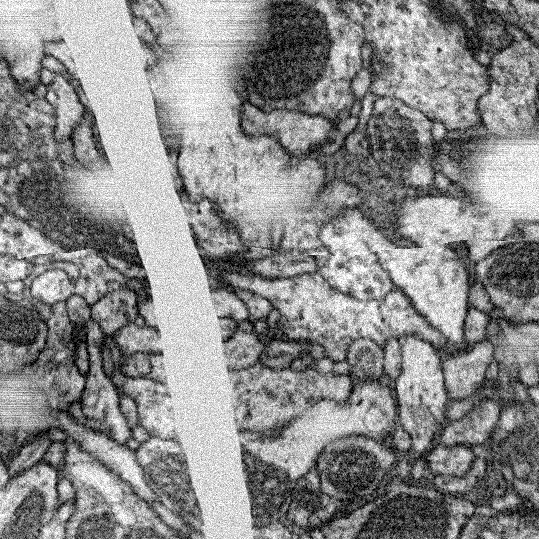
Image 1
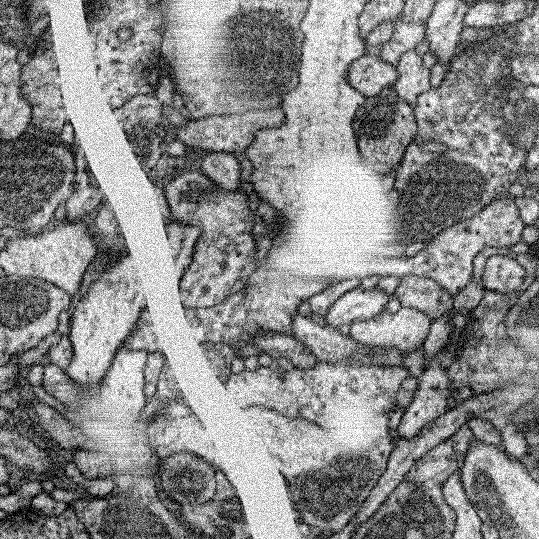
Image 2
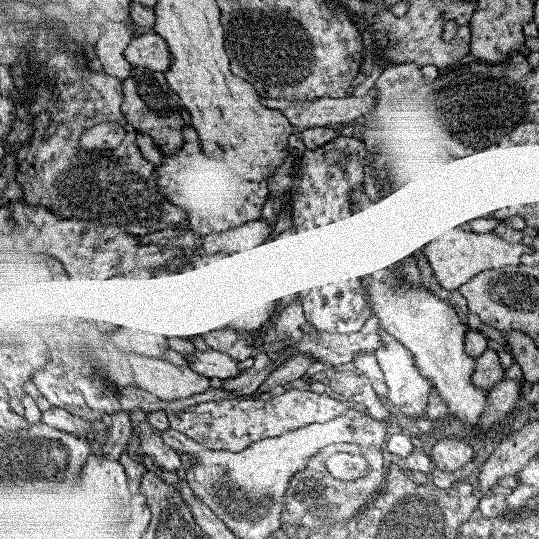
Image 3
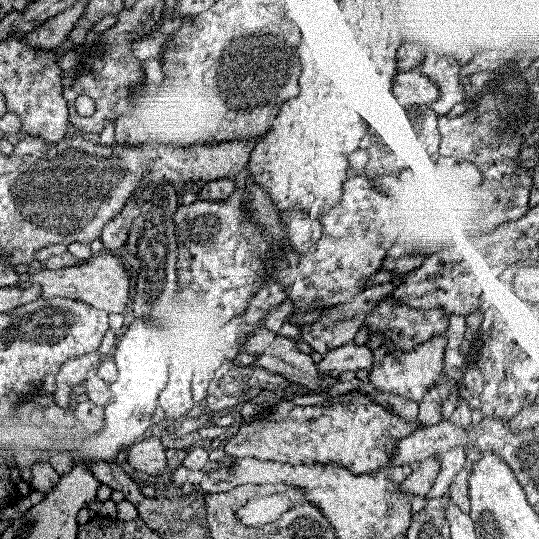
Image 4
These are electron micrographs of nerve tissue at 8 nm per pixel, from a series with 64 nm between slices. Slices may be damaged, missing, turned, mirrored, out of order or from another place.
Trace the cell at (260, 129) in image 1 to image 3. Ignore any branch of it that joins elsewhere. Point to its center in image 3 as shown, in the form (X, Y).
(325, 112)

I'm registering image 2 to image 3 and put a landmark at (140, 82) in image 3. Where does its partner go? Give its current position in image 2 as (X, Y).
(391, 100)

